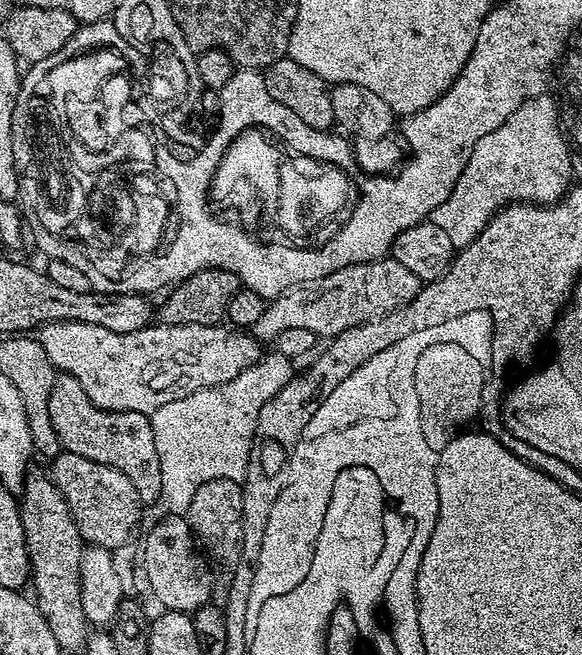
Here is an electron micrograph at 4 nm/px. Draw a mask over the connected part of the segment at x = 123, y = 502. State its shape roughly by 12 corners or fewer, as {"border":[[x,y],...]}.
{"border":[[61,451],[51,464],[81,538],[125,547],[142,511],[117,468]]}

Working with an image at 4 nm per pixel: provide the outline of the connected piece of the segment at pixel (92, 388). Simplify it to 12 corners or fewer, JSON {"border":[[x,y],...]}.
{"border":[[63,320],[38,339],[108,412],[151,414],[254,366],[219,323],[130,334]]}

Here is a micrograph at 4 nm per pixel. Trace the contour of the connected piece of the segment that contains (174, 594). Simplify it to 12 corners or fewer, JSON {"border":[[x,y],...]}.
{"border":[[183,515],[144,536],[144,576],[161,609],[213,599],[209,561]]}

